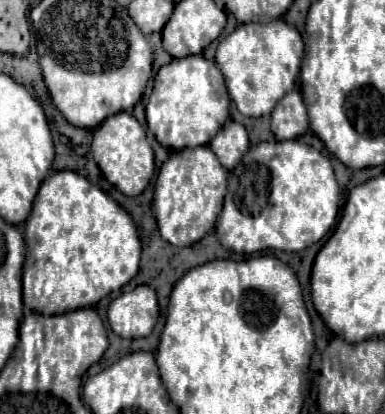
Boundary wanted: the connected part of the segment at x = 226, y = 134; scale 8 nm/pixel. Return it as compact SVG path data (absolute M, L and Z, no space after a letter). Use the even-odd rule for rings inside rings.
M227 121L211 139L209 147L219 157L219 163L225 169L233 169L239 163L239 159L245 155L245 151L249 149L247 131L243 125L235 121Z

